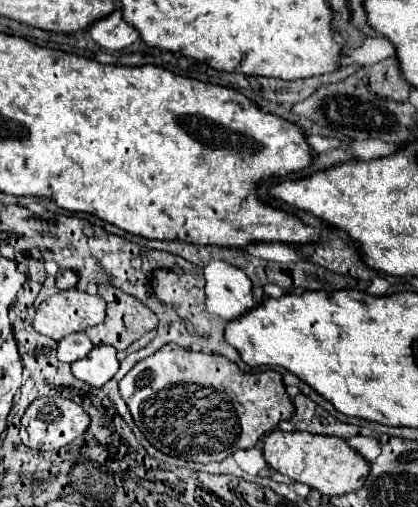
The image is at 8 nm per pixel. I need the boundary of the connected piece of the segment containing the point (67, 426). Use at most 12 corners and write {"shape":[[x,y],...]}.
{"shape":[[62,397],[26,409],[20,439],[52,451],[82,437],[88,413]]}

